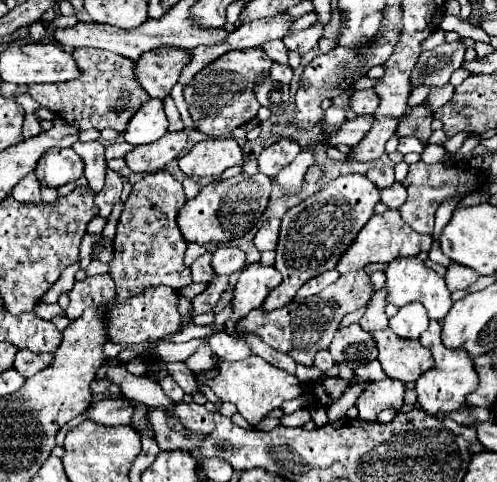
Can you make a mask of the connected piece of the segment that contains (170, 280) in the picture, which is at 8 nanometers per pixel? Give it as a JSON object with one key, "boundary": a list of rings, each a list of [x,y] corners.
{"boundary":[[[163,169],[147,173],[133,183],[113,239],[115,257],[109,263],[109,275],[117,283],[119,301],[161,283],[173,289],[183,289],[191,283],[191,271],[183,263],[187,243],[177,227],[177,211],[183,207],[183,201],[185,197],[181,183]]]}

